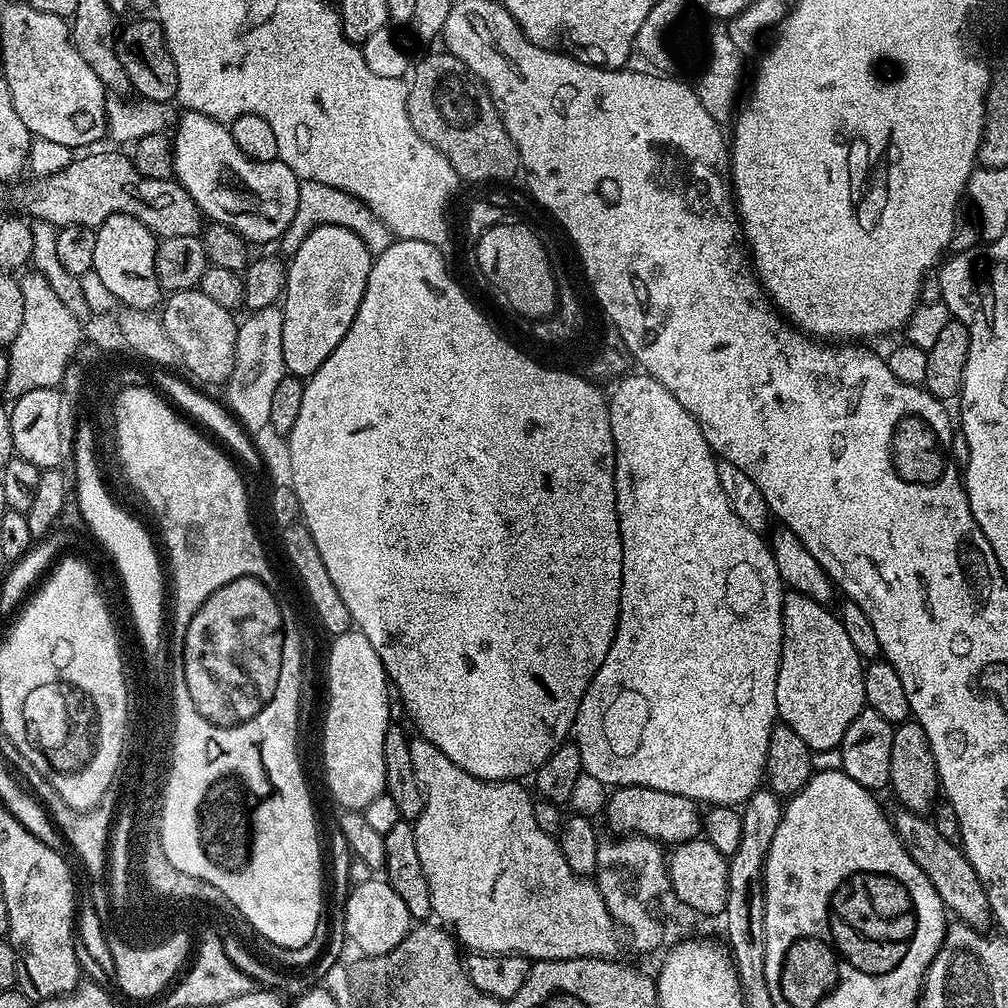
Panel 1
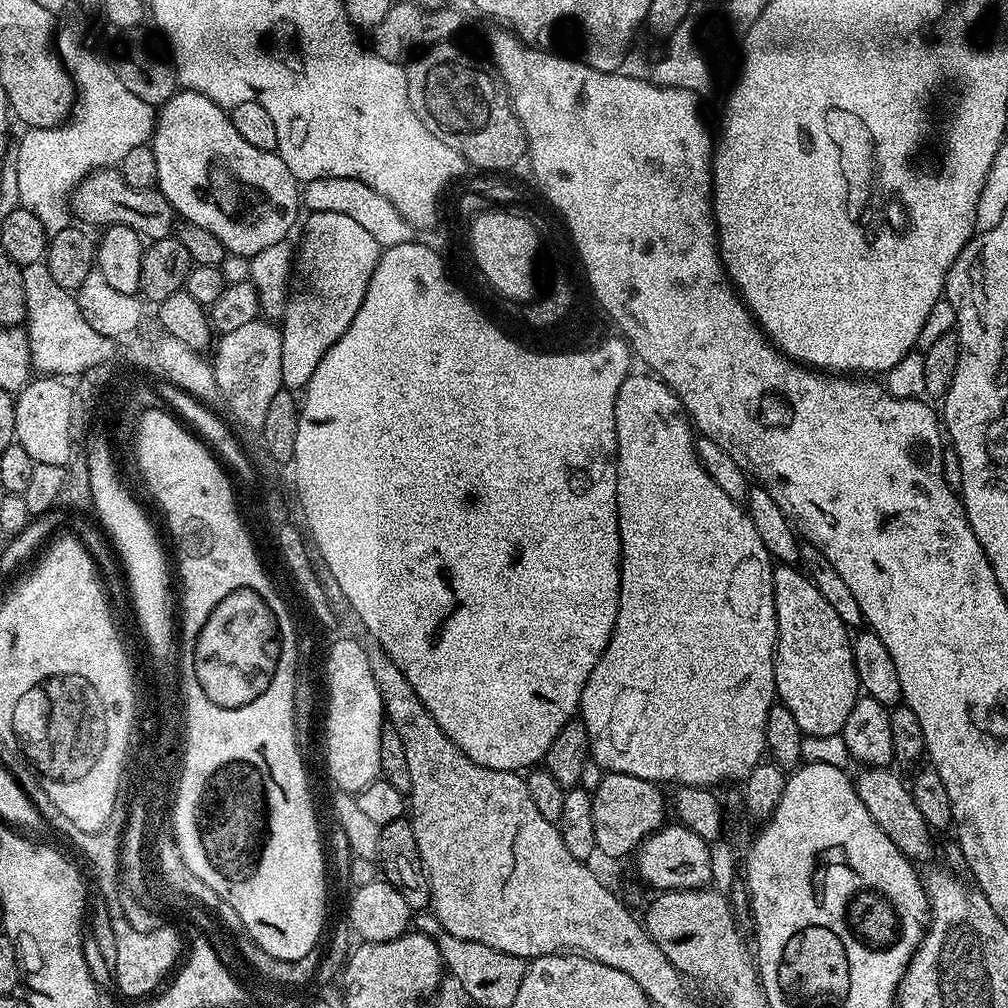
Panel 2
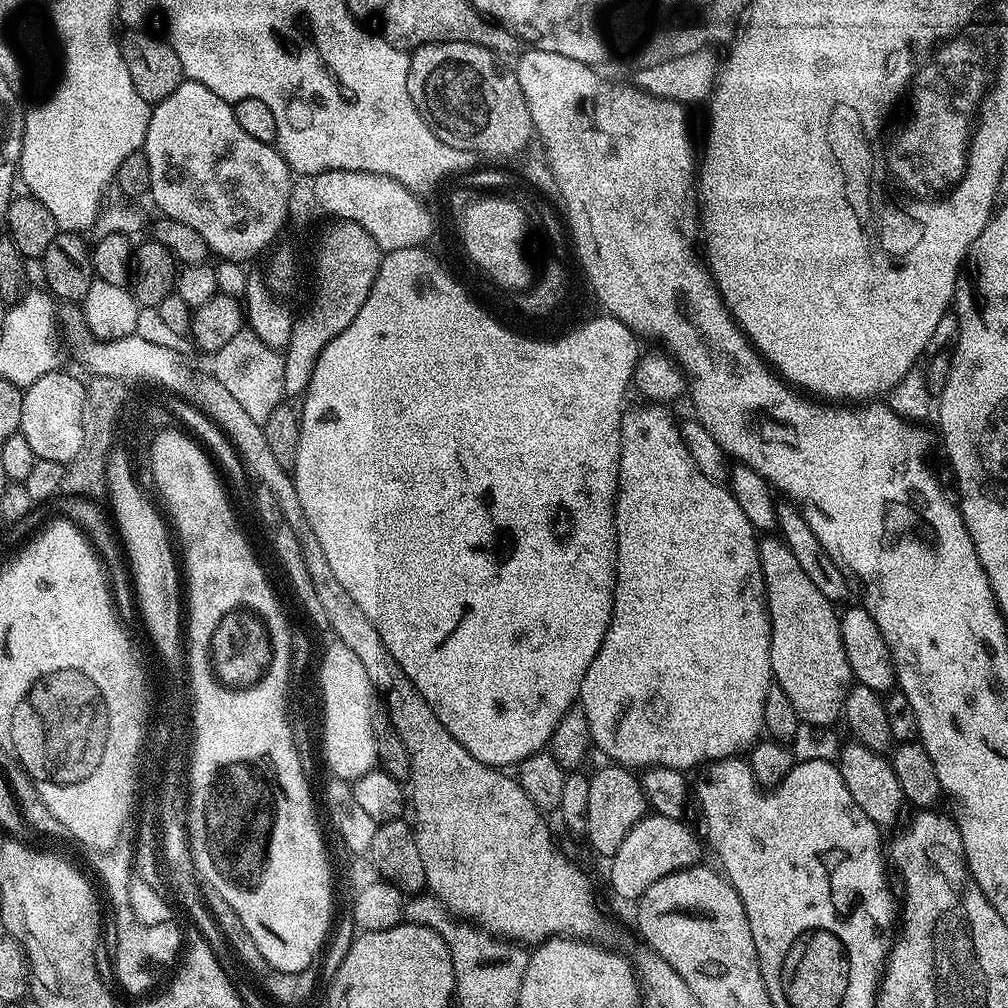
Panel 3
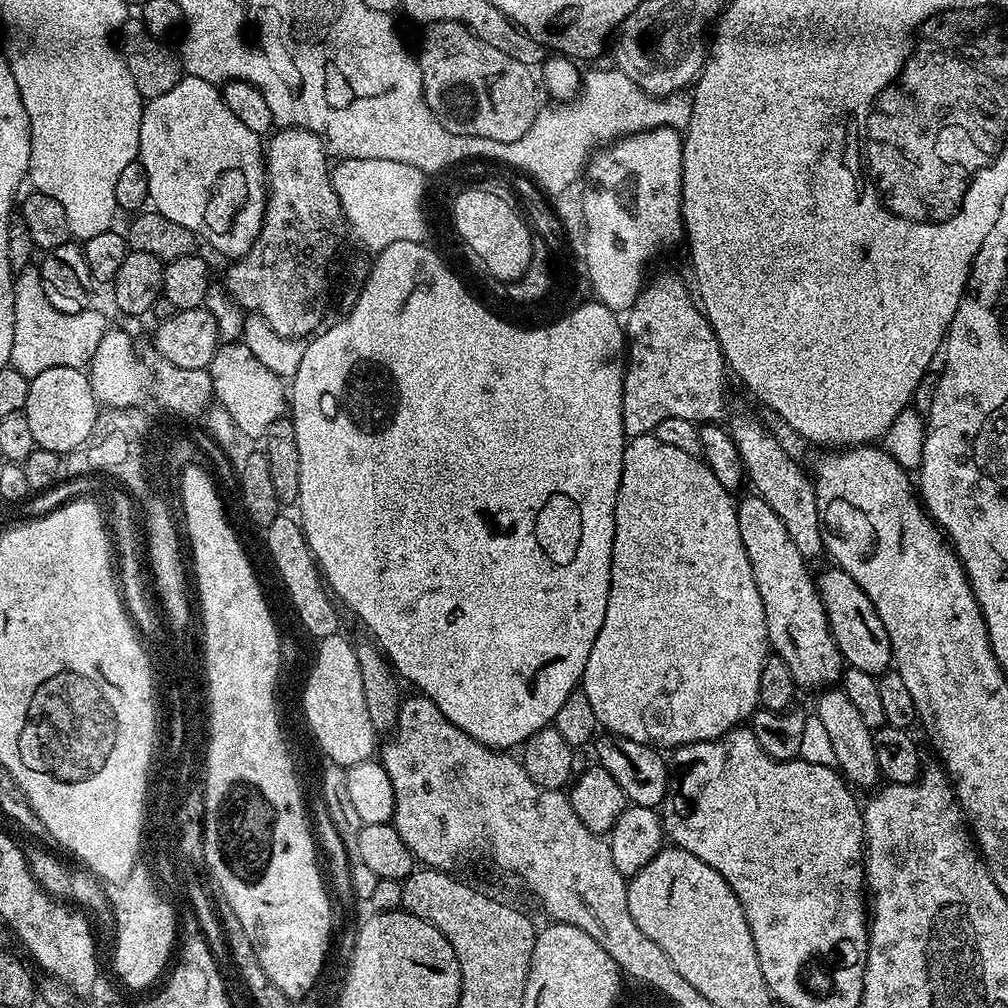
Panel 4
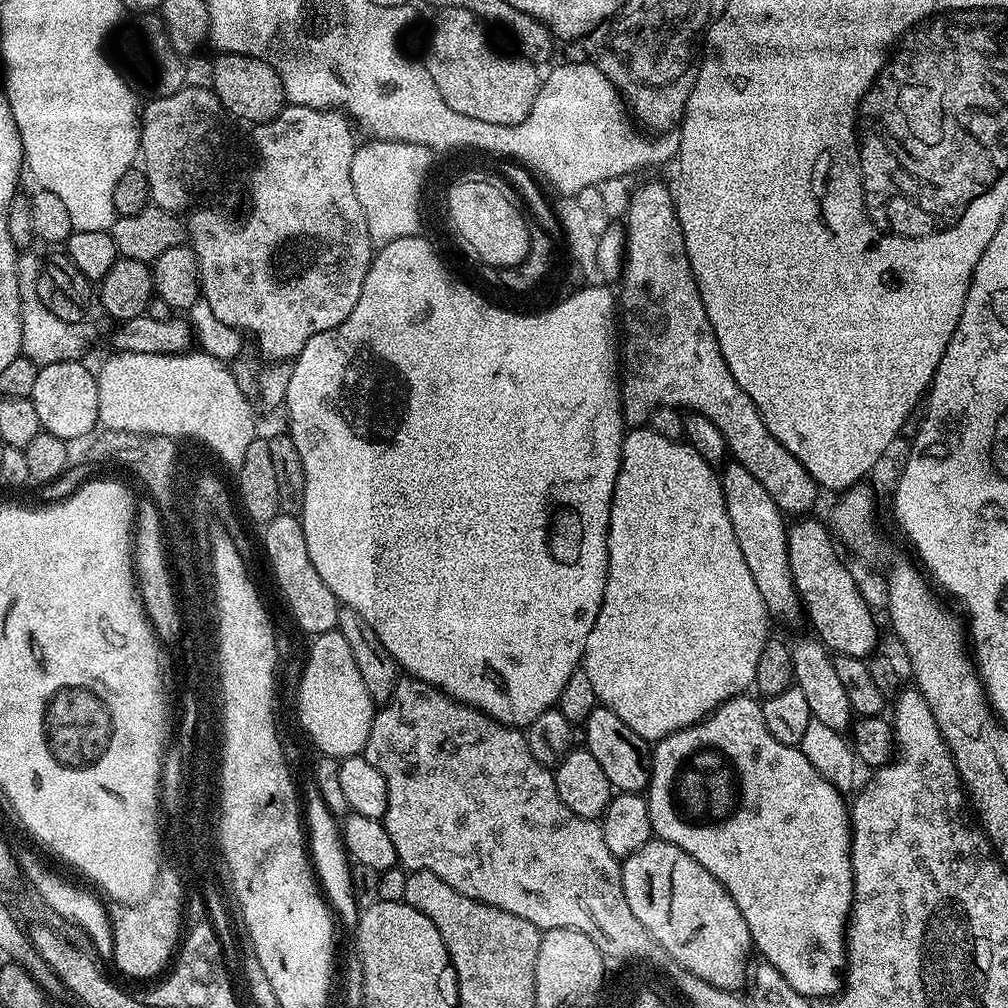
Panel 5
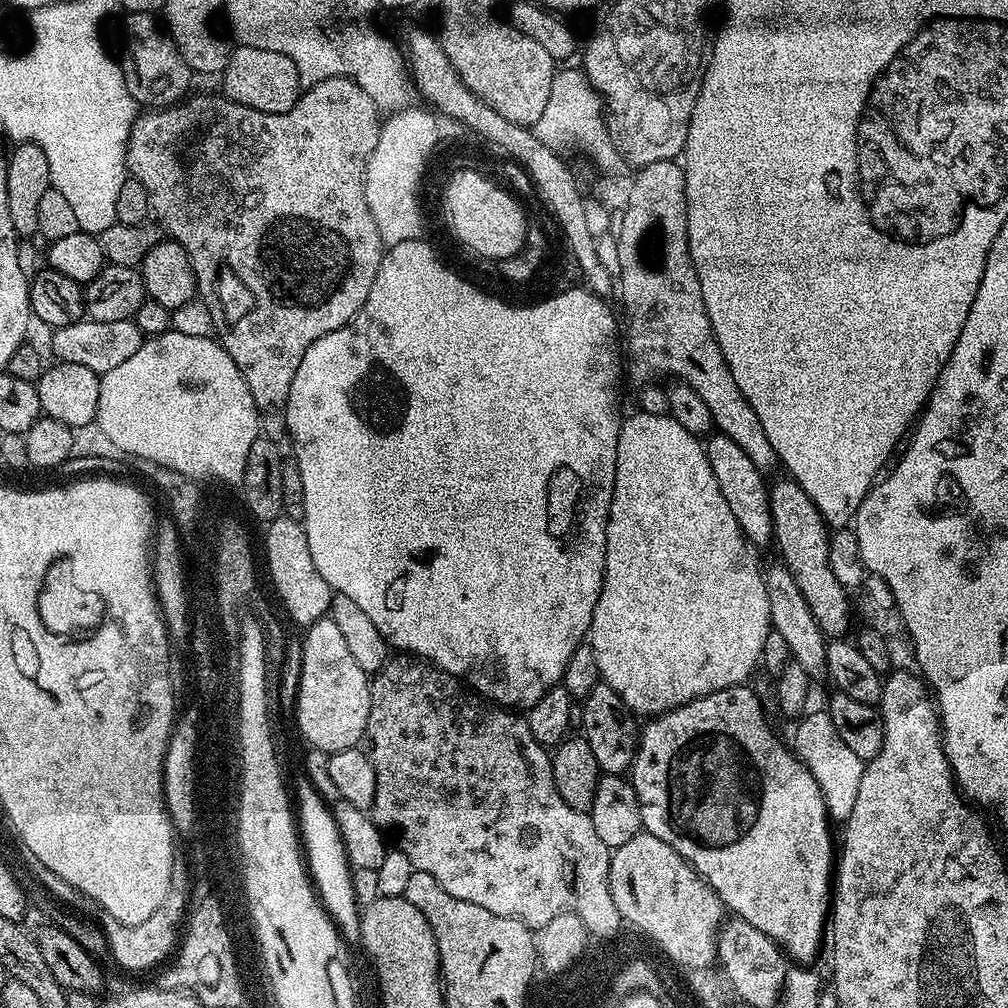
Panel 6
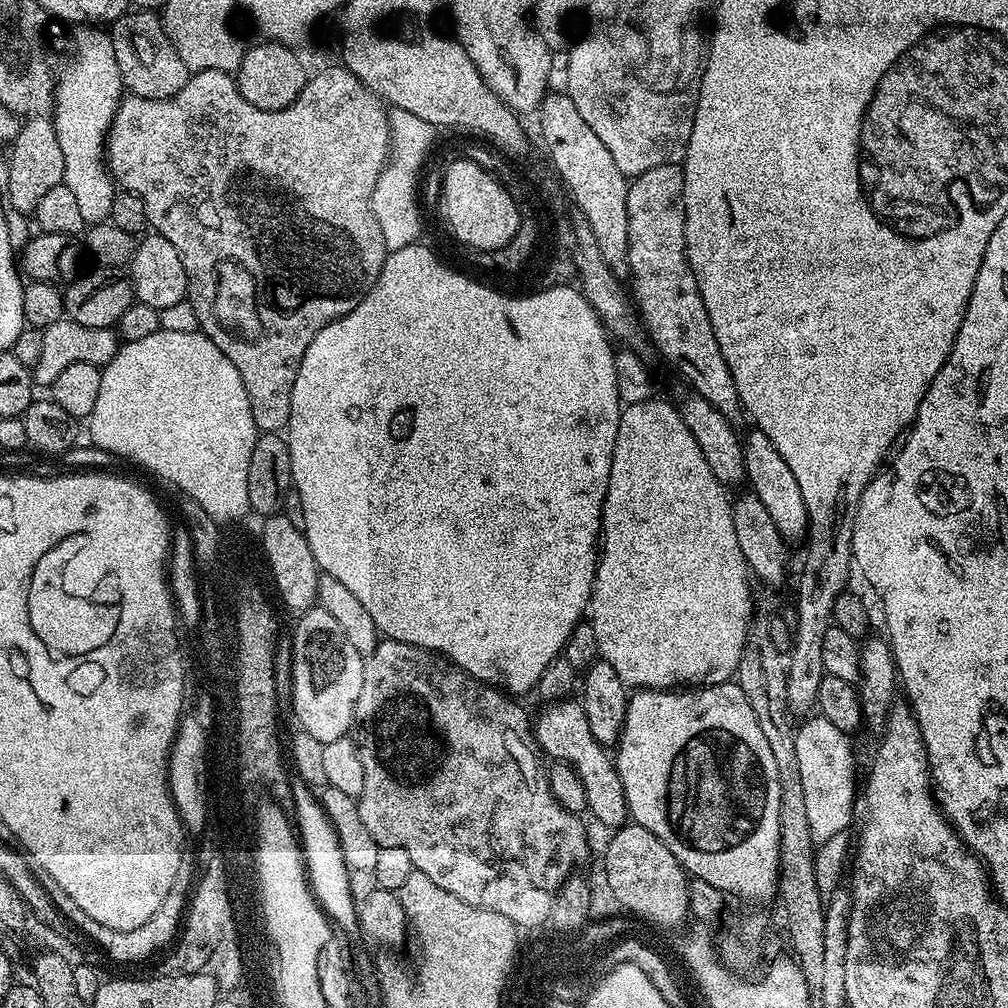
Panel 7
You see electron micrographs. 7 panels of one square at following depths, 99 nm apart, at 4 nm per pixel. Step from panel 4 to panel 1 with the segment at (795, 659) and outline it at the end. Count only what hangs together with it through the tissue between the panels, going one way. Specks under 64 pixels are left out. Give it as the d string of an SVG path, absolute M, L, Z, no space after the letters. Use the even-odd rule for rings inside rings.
M789 591L782 602L782 654L778 666L776 715L813 752L839 749L846 729L866 707L864 702L864 666L858 650L842 626L839 615L831 607L808 598L801 592Z

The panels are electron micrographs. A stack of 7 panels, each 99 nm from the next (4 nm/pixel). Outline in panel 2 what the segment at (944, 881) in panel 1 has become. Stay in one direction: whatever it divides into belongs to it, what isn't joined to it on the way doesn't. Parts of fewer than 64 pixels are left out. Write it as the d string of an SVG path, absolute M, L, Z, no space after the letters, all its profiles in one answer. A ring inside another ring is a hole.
M891 767L887 768L864 768L860 773L855 773L854 783L858 798L862 798L862 806L870 810L870 818L882 826L886 838L902 850L902 854L913 862L928 860L932 856L933 829L928 827L926 818L922 818L922 810L914 802L909 785L904 784L892 773Z

